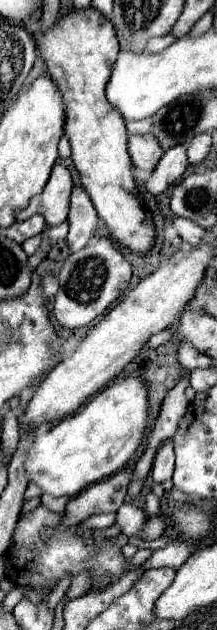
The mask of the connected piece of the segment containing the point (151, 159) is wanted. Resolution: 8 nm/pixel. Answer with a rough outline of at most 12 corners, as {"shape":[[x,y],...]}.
{"shape":[[129,134],[133,164],[151,172],[163,154],[153,134]]}

